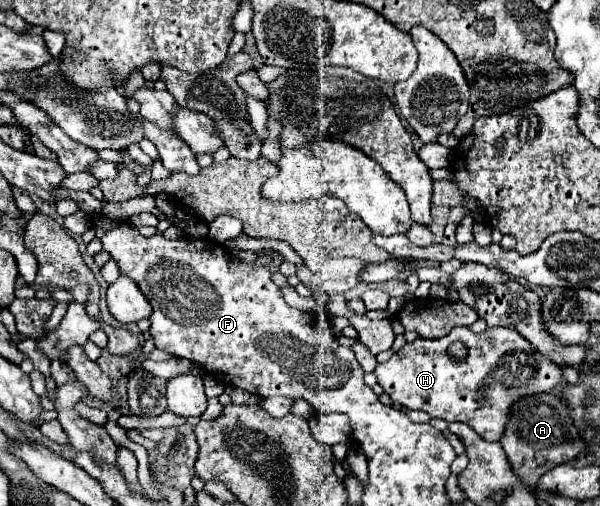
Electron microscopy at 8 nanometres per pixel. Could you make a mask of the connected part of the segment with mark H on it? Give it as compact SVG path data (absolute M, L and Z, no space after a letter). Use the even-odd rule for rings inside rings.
M454 327L454 331L442 339L416 339L414 343L406 343L386 363L380 363L374 373L378 385L382 385L394 403L404 409L426 411L430 417L446 419L448 423L466 423L484 441L500 441L514 401L548 393L564 381L556 363L538 353L532 343L508 327L494 327L484 333ZM452 341L462 341L468 347L464 361L454 361L446 353Z

